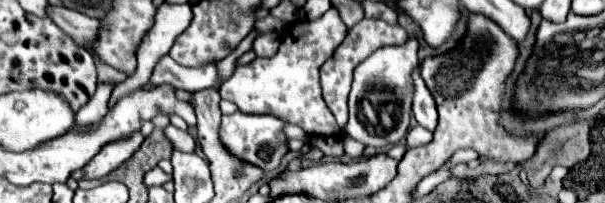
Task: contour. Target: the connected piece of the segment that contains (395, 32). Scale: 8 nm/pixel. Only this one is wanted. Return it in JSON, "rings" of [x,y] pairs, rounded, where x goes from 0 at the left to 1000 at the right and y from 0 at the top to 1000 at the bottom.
{"rings":[[[603,89],[597,99],[590,128],[580,138],[580,158],[570,177],[570,207],[557,227],[550,286],[544,286],[531,345],[531,414],[534,414],[534,473],[540,522],[547,532],[547,552],[557,581],[560,631],[567,631],[574,611],[574,473],[580,443],[580,394],[583,394],[583,345],[592,315],[597,315],[607,276],[613,276],[620,246],[633,236],[633,227],[653,227],[653,217],[666,217],[673,207],[673,158],[663,128],[646,128],[633,99],[617,99],[617,89]]]}

